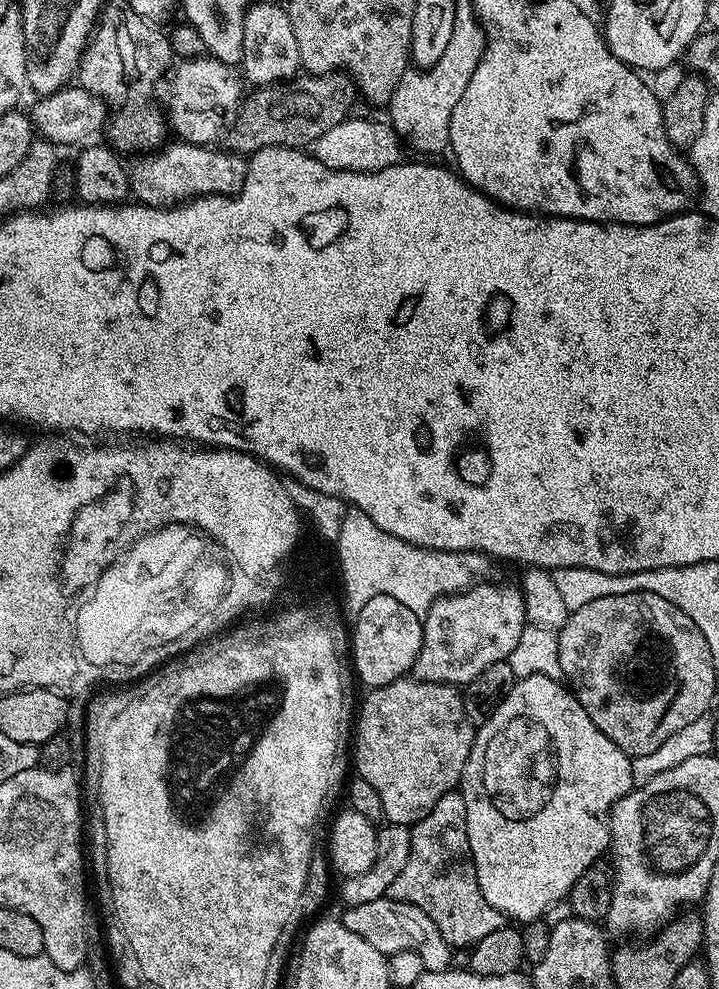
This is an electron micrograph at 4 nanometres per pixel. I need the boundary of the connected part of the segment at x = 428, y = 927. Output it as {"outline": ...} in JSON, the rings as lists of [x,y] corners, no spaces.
{"outline":[[[381,898],[345,907],[343,909],[345,912],[342,913],[345,926],[354,930],[359,936],[364,936],[366,942],[371,944],[378,942],[385,953],[395,954],[411,949],[420,956],[427,971],[445,971],[453,963],[453,949],[446,942],[446,938],[442,938],[438,926],[434,922],[428,924],[430,918],[424,920],[423,907],[418,912],[412,912],[412,902],[388,899]]]}

